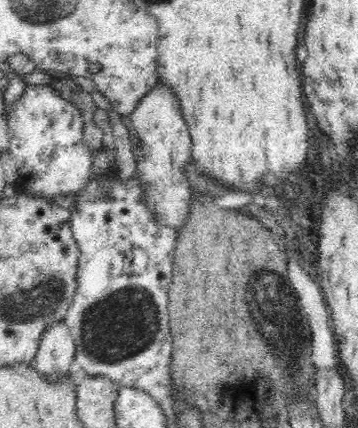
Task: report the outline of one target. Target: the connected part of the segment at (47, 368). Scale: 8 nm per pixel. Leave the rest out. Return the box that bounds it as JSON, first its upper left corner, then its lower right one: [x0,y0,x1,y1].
[34,321,76,382]

